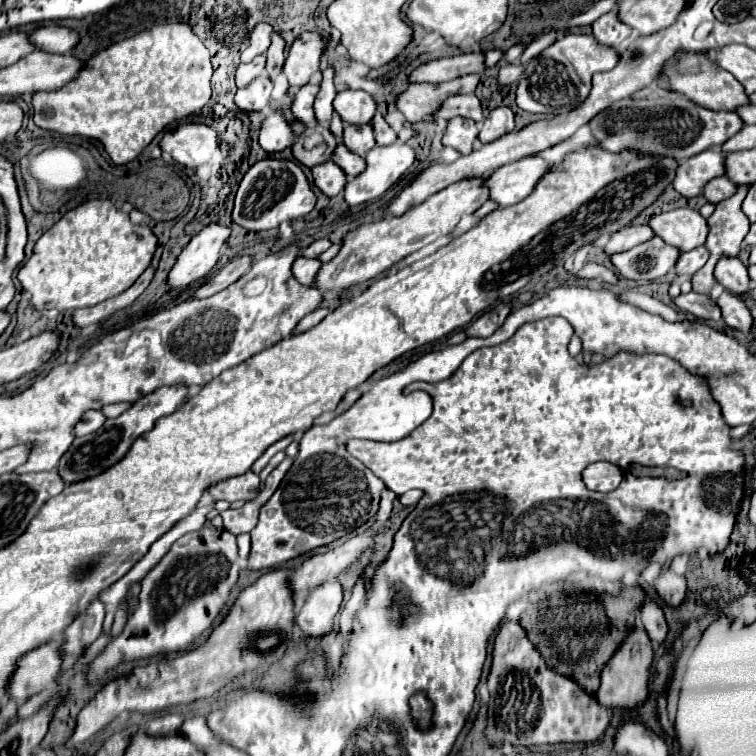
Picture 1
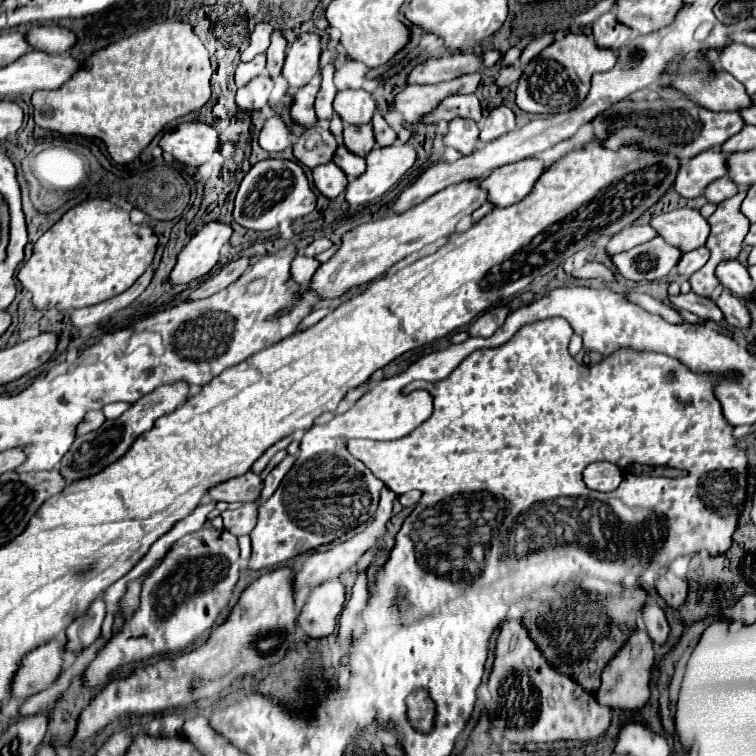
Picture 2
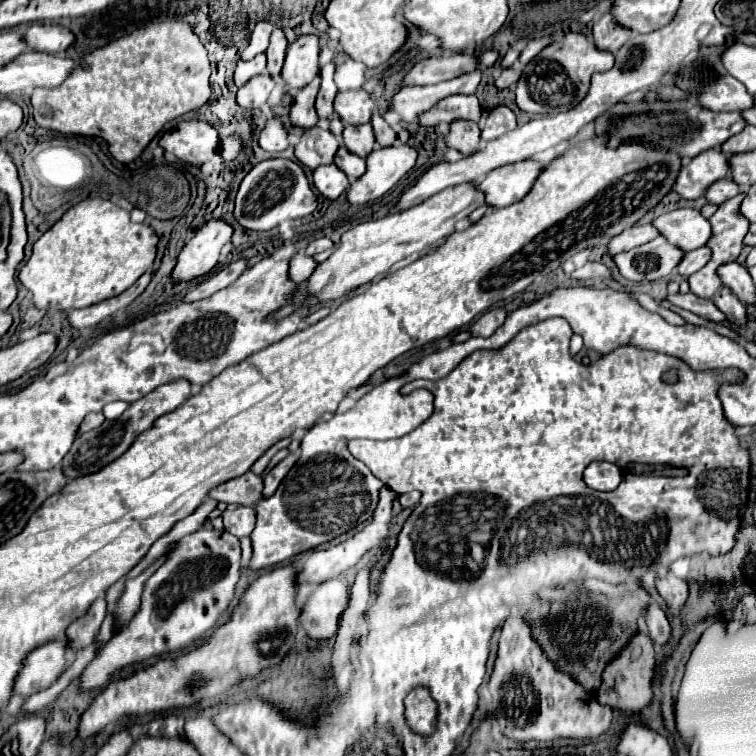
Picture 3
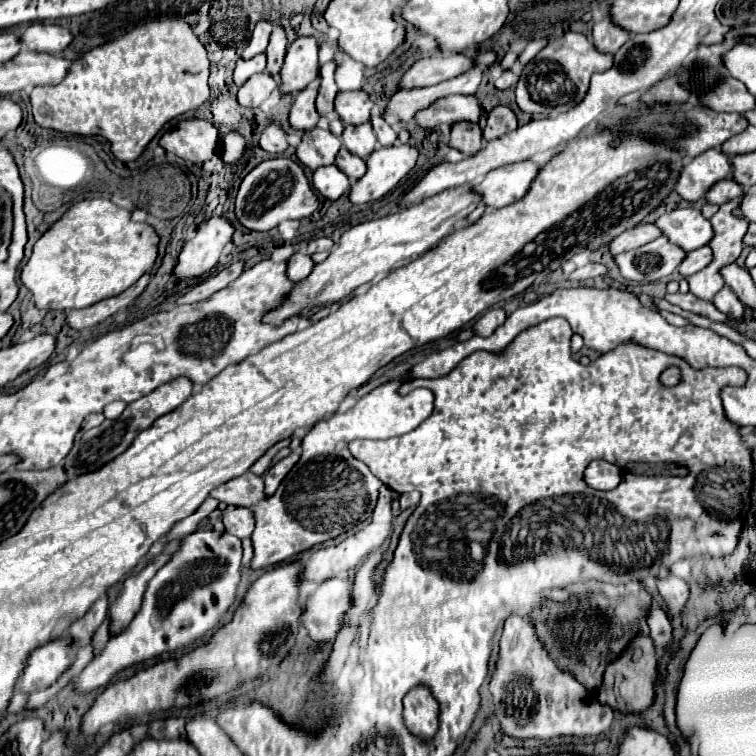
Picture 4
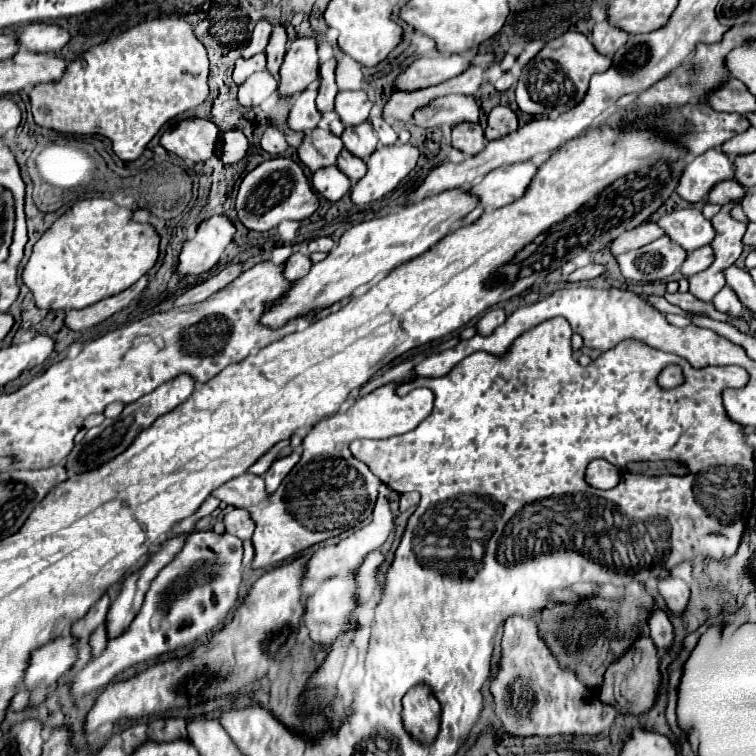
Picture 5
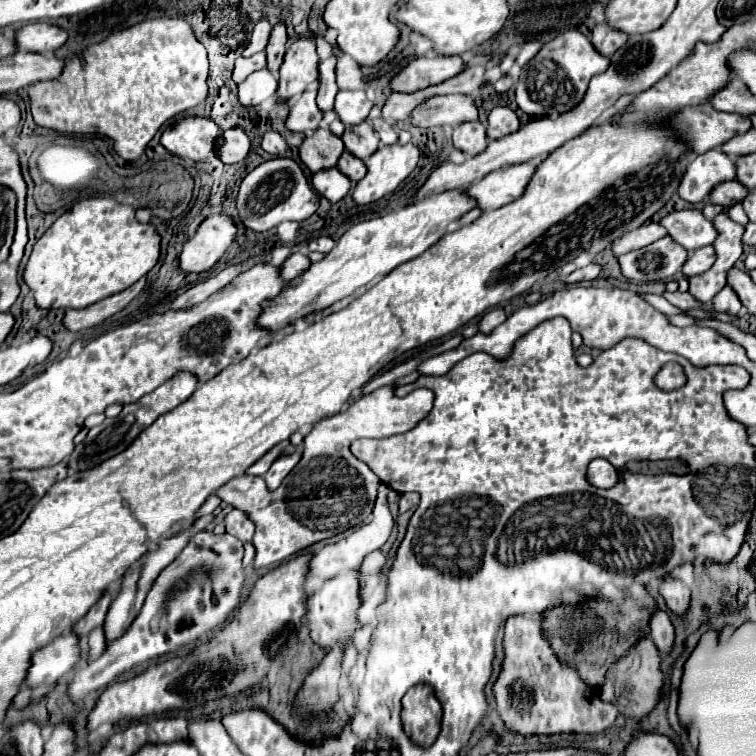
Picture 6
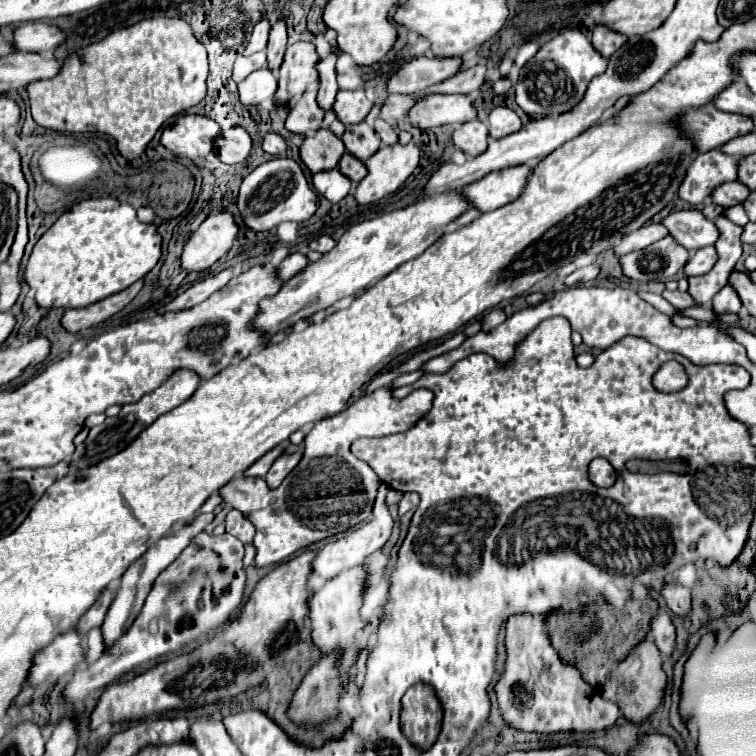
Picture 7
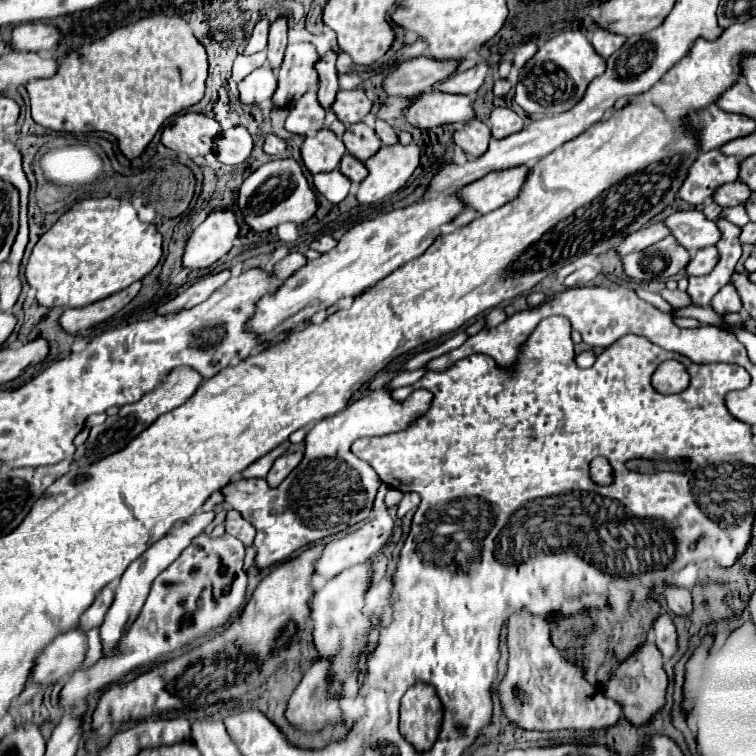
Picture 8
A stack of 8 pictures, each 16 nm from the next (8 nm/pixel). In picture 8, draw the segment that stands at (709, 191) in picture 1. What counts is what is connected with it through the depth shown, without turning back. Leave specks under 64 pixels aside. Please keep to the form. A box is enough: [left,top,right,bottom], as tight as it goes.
[712,182,750,208]

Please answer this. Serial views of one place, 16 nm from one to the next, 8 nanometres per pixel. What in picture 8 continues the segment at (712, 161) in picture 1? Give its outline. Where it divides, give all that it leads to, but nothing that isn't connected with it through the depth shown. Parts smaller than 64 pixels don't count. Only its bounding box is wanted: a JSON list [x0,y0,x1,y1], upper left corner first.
[678,150,738,206]

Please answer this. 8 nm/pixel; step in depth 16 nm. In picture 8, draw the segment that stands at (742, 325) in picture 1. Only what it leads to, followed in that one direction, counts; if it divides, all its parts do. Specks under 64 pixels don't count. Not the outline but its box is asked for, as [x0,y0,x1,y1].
[712,284,742,314]

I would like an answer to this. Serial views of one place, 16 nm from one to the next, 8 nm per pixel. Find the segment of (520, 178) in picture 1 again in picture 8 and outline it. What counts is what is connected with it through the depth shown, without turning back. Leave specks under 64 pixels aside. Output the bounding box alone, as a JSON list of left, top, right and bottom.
[458,166,530,214]

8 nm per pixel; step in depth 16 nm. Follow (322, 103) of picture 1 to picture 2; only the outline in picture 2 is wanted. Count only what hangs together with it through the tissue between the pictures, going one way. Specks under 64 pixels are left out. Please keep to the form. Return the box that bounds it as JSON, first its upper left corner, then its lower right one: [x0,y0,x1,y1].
[316,74,336,120]

